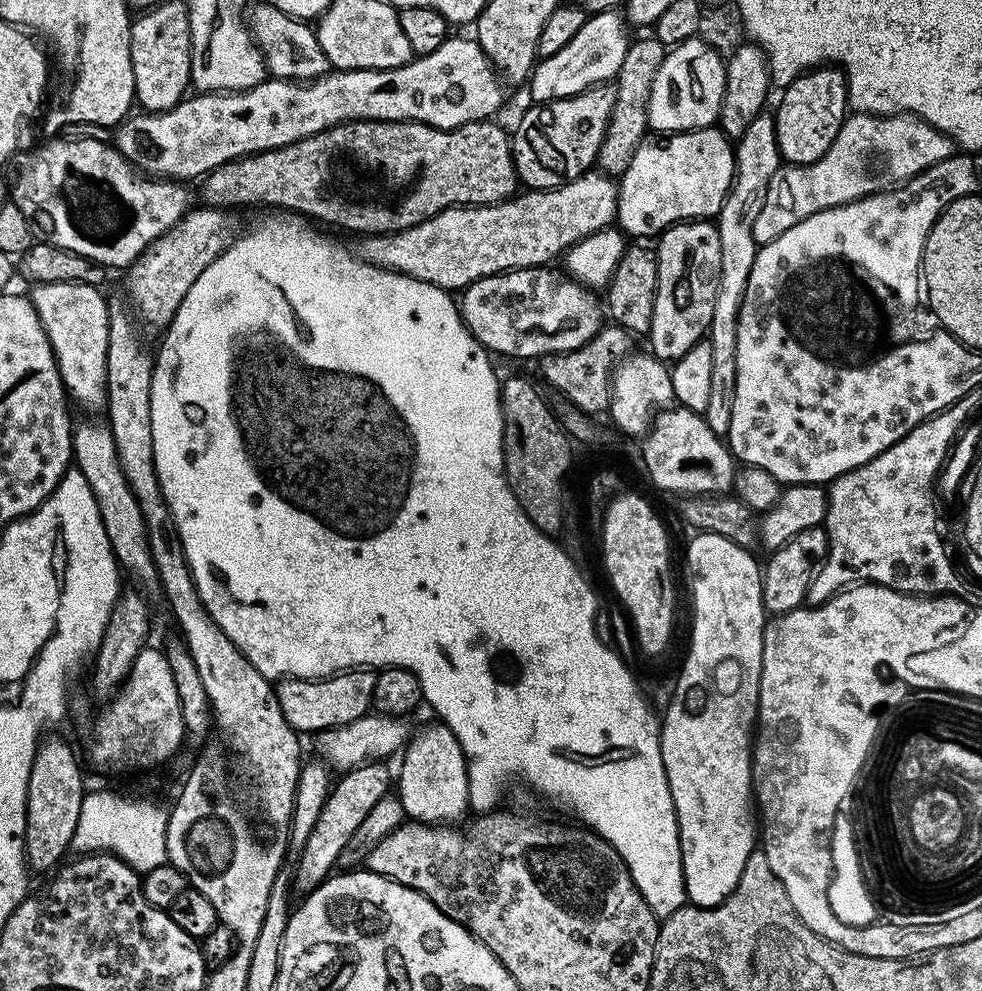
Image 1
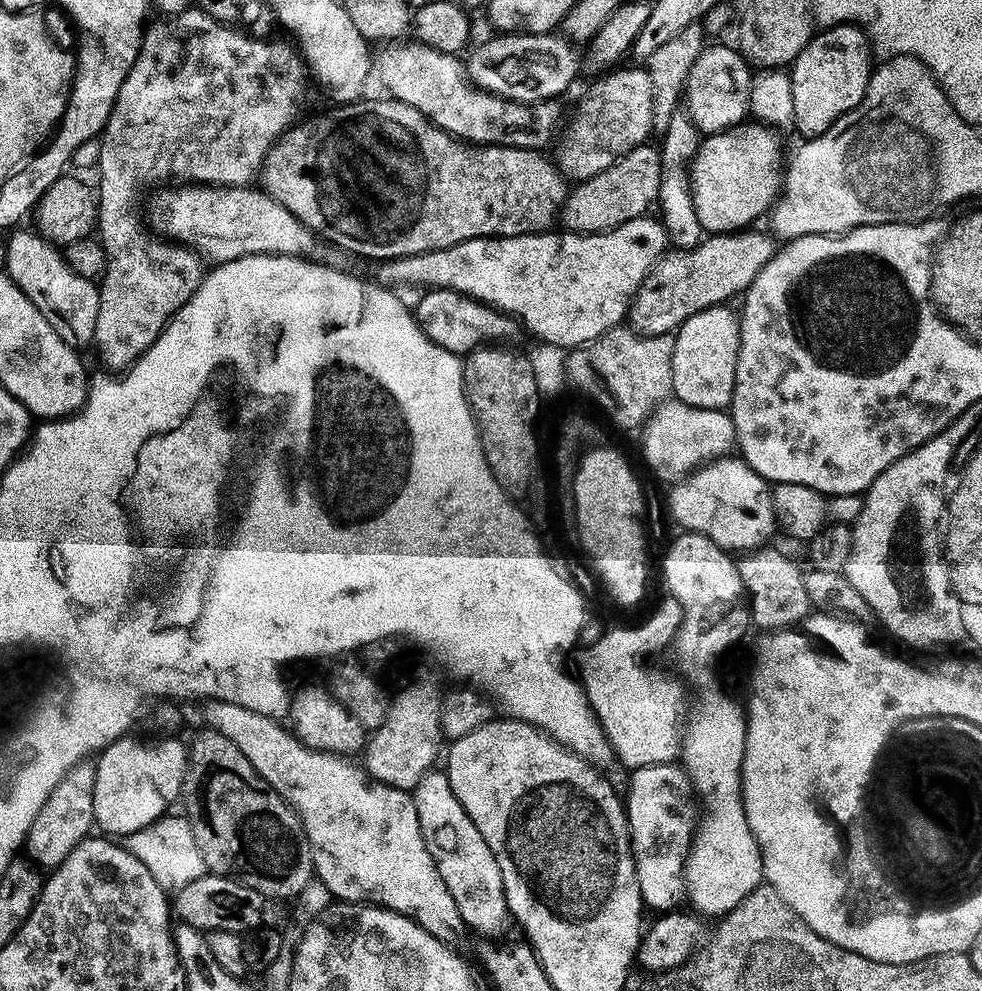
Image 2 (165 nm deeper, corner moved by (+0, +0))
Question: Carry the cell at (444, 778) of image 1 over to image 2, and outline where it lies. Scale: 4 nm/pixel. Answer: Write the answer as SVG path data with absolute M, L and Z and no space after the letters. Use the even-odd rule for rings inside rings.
M447 771L426 773L411 793L411 798L418 810L418 826L422 826L426 850L430 850L430 858L434 858L440 880L450 898L454 898L459 923L484 936L494 935L503 926L504 920L509 919L502 874L498 870L498 862L494 862L494 854L490 854L490 848L482 842L458 798L454 798Z

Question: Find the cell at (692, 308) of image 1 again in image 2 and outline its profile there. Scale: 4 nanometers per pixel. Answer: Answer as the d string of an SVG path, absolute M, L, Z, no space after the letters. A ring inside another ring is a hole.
M676 110L669 118L666 130L662 134L664 140L658 144L660 154L660 185L656 195L656 204L660 213L658 219L664 228L664 235L669 241L672 240L677 249L692 250L699 245L702 237L705 235L704 227L698 222L698 214L694 210L692 201L692 189L689 181L686 179L686 169L690 161L700 146L702 133L698 131L689 120L687 112Z

